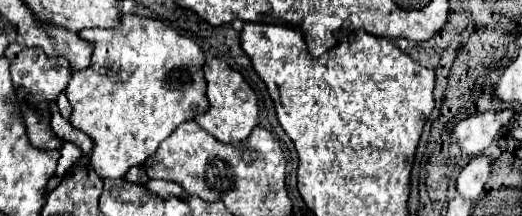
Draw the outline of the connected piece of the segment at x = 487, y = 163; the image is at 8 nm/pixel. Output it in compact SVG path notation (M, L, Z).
M476 155L470 159L470 163L462 169L458 177L458 193L466 199L478 199L484 191L484 185L492 173L492 163L496 159L490 155Z

